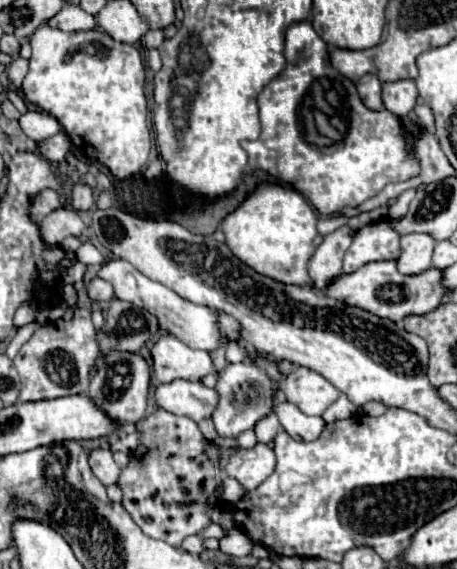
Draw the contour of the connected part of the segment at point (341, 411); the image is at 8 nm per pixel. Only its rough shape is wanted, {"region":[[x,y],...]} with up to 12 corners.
{"region":[[340,398],[322,414],[325,423],[350,418],[356,408]]}

